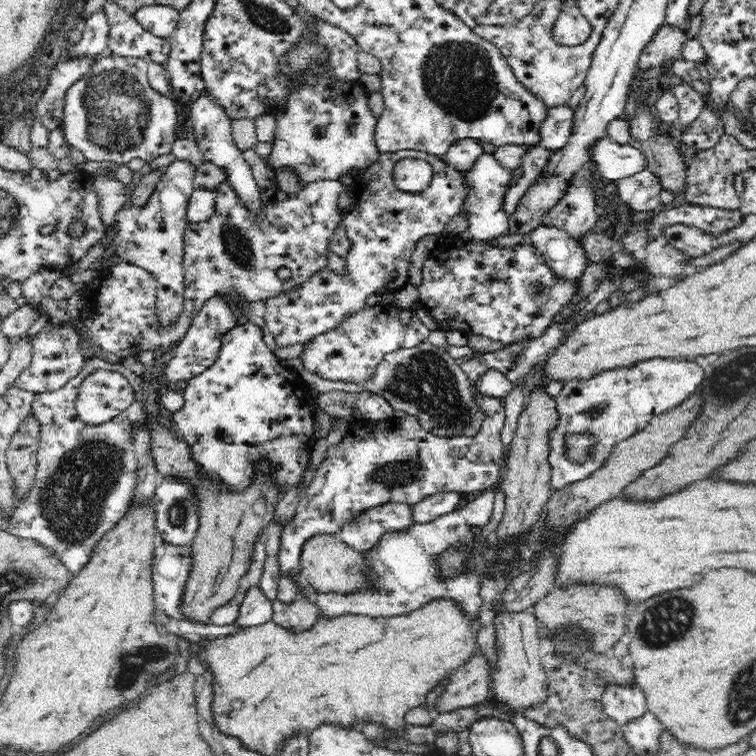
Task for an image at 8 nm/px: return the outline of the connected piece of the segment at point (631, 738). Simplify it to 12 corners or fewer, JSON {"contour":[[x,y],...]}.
{"contour":[[650,711],[623,722],[636,753],[652,754],[663,731]]}

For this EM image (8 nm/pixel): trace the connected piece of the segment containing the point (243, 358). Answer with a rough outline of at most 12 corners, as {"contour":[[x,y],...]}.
{"contour":[[244,322],[183,386],[198,481],[300,486],[312,390]]}

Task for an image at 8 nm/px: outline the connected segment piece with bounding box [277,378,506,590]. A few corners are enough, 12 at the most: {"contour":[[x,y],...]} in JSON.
{"contour":[[469,379],[474,436],[418,442],[417,416],[354,422],[326,450],[284,528],[304,542],[368,505],[472,494],[500,482],[504,398]]}

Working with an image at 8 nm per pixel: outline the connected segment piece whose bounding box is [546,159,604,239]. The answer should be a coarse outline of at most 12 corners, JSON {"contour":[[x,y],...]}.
{"contour":[[596,159],[571,180],[546,225],[580,238],[596,224]]}

